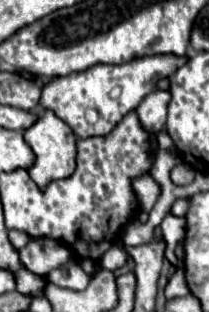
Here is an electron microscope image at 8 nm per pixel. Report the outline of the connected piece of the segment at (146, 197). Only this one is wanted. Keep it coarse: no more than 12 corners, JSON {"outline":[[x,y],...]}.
{"outline":[[150,175],[134,181],[142,209],[150,213],[160,185]]}

